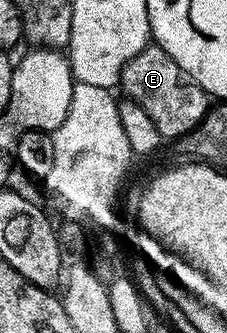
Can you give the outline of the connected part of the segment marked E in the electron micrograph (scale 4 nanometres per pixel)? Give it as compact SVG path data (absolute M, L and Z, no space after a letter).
M149 46L144 48L120 72L119 87L124 87L123 95L132 100L135 104L140 104L146 114L158 126L161 137L175 138L184 136L190 129L196 128L204 121L204 115L207 114L210 107L210 97L208 93L203 92L193 80L184 73L158 46Z

